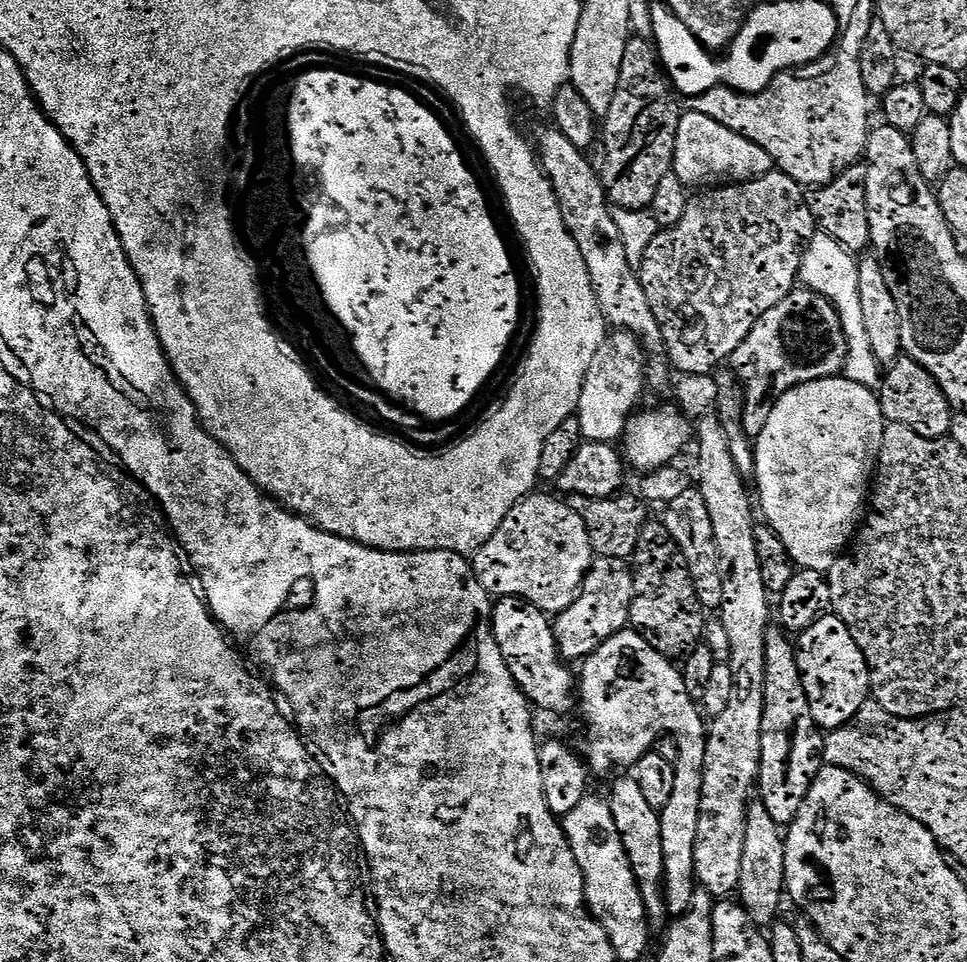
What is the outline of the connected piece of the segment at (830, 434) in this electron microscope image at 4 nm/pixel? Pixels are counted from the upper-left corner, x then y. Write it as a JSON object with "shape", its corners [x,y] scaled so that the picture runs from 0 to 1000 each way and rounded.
{"shape":[[[828,398],[826,401],[813,409],[807,415],[801,417],[802,425],[794,432],[794,438],[790,441],[790,446],[786,449],[786,454],[780,457],[780,473],[782,475],[782,484],[780,488],[780,500],[786,509],[786,520],[784,516],[784,528],[790,531],[790,536],[794,540],[793,548],[802,554],[808,561],[809,568],[814,575],[816,583],[820,587],[828,586],[831,590],[837,590],[840,595],[852,595],[865,582],[865,577],[876,568],[881,561],[881,556],[886,556],[887,546],[896,532],[896,525],[900,520],[900,504],[904,499],[904,492],[908,486],[908,475],[910,467],[915,465],[914,441],[916,442],[916,428],[908,417],[899,406],[890,402],[876,401],[870,407],[851,407],[850,404],[842,403],[839,398]]]}

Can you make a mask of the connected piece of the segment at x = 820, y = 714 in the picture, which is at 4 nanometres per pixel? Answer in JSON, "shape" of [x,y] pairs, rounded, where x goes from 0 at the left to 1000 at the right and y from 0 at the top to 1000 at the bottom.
{"shape":[[[865,651],[844,669],[844,675],[836,682],[836,690],[830,691],[831,716],[838,730],[838,742],[845,758],[869,757],[877,753],[889,740],[889,735],[900,728],[900,700],[893,681],[889,679],[887,667],[876,653]]]}

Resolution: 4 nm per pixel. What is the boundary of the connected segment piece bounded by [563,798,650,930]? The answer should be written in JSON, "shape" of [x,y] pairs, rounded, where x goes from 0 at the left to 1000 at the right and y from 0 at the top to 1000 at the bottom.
{"shape":[[[605,830],[595,837],[596,845],[582,853],[583,865],[598,892],[598,900],[604,910],[604,931],[608,945],[623,967],[628,965],[672,965],[672,948],[665,938],[661,918],[651,900],[647,879],[635,859],[633,841],[620,832]]]}

